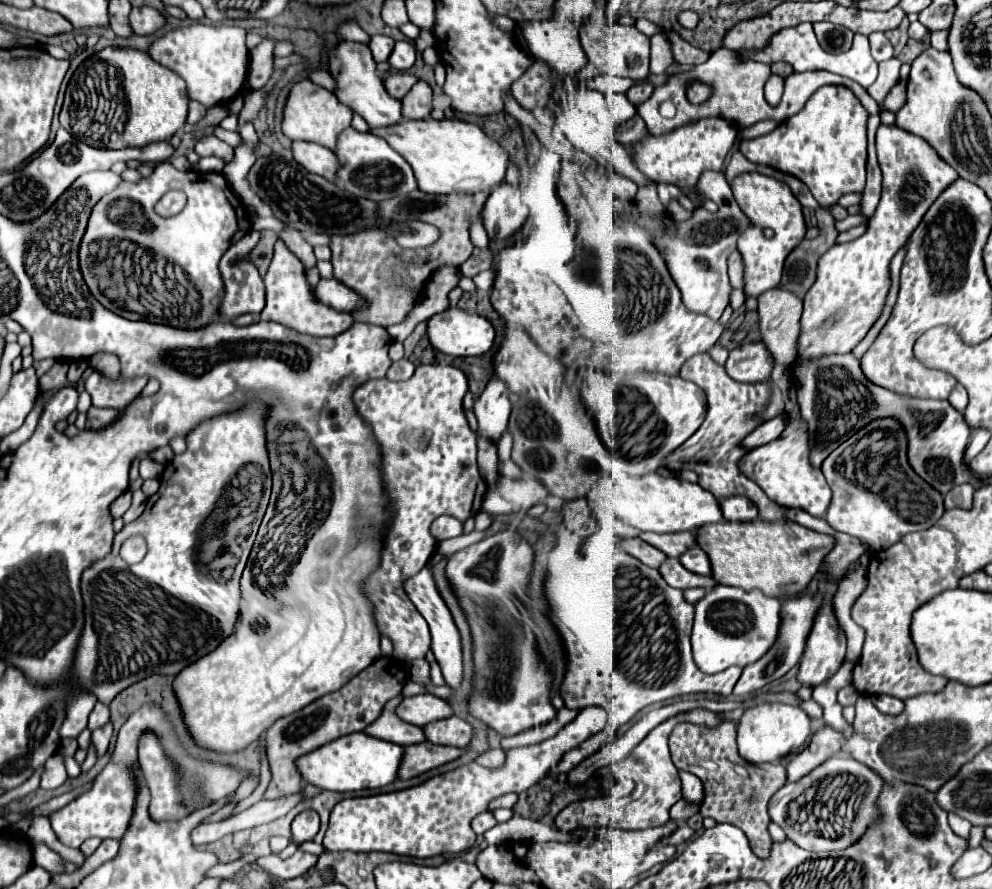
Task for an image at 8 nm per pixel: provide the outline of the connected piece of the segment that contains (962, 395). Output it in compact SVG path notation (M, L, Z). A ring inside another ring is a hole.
M956 384L954 386L954 390L950 392L950 396L948 396L948 402L954 406L954 408L958 408L960 412L966 408L966 402L968 402L968 394L966 394L966 390L960 386L960 384Z

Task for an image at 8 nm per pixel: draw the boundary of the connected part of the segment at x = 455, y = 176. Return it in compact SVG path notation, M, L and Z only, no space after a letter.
M400 120L394 126L370 130L374 136L384 138L410 166L418 180L418 188L428 194L476 194L492 190L504 182L508 156L502 148L484 134L476 124L462 120Z

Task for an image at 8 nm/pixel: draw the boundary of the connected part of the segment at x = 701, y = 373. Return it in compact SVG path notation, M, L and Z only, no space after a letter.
M698 354L694 358L690 358L682 370L680 376L684 380L694 382L696 386L700 386L706 392L708 398L708 412L706 418L702 422L702 426L692 434L690 440L686 440L682 444L682 448L674 450L668 458L666 458L666 468L668 470L678 470L678 466L684 466L680 462L706 462L706 464L692 464L694 470L698 472L700 480L698 484L706 490L710 490L718 500L728 498L728 496L746 496L750 498L758 510L760 510L760 518L764 520L784 520L784 510L782 506L778 506L776 502L772 502L758 484L750 482L740 470L738 470L738 460L746 454L746 450L740 446L742 438L752 432L758 424L754 422L754 414L758 410L762 410L768 404L768 396L770 396L770 388L766 382L756 382L756 384L742 384L742 382L734 382L730 376L726 376L724 366L716 364L710 354Z

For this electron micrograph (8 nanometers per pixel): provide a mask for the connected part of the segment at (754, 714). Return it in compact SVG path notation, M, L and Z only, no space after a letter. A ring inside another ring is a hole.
M762 702L744 710L736 732L738 732L738 752L744 760L754 764L776 762L800 750L800 746L810 736L810 718L800 706L790 706L782 702Z

